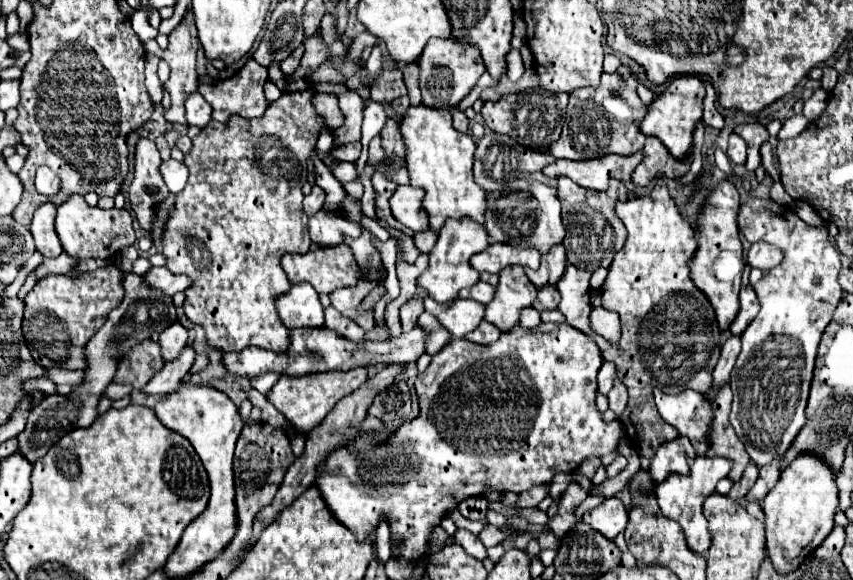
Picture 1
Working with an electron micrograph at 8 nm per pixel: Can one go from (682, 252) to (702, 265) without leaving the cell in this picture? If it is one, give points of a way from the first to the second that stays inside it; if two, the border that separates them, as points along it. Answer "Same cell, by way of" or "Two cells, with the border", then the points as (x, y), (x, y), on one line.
Two cells, with the border (695, 230), (698, 248), (694, 260), (691, 260), (690, 263), (690, 277), (693, 284), (703, 292), (711, 303), (715, 319)

